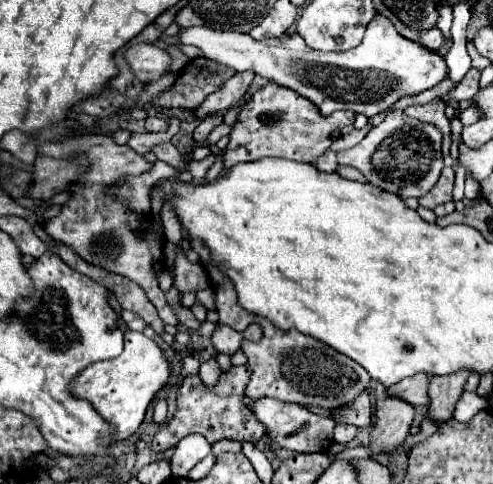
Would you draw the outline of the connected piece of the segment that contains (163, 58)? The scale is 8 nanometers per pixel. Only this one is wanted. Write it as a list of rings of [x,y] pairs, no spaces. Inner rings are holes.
[[[133,45],[125,53],[127,63],[131,65],[133,73],[143,81],[151,83],[169,73],[171,57],[165,49],[159,49],[155,45]]]

